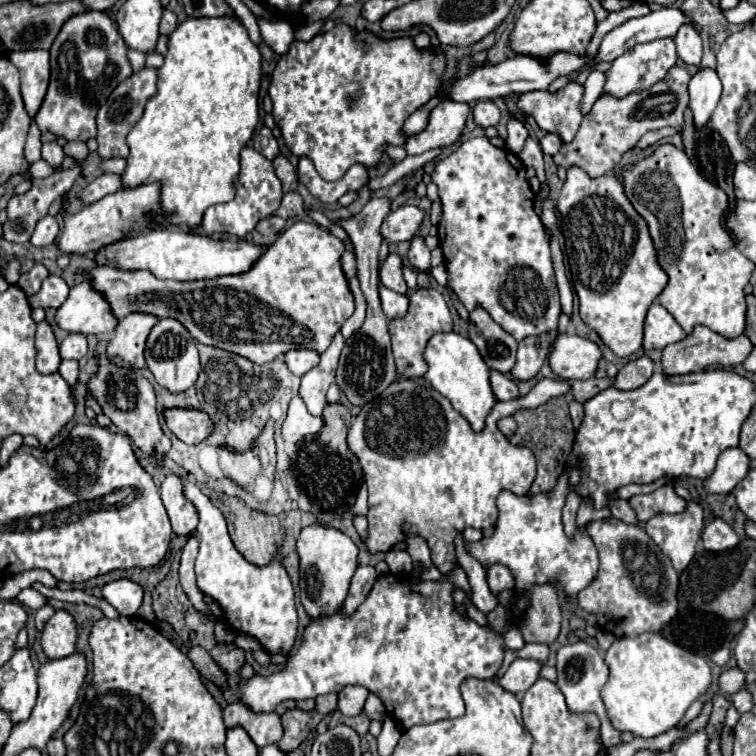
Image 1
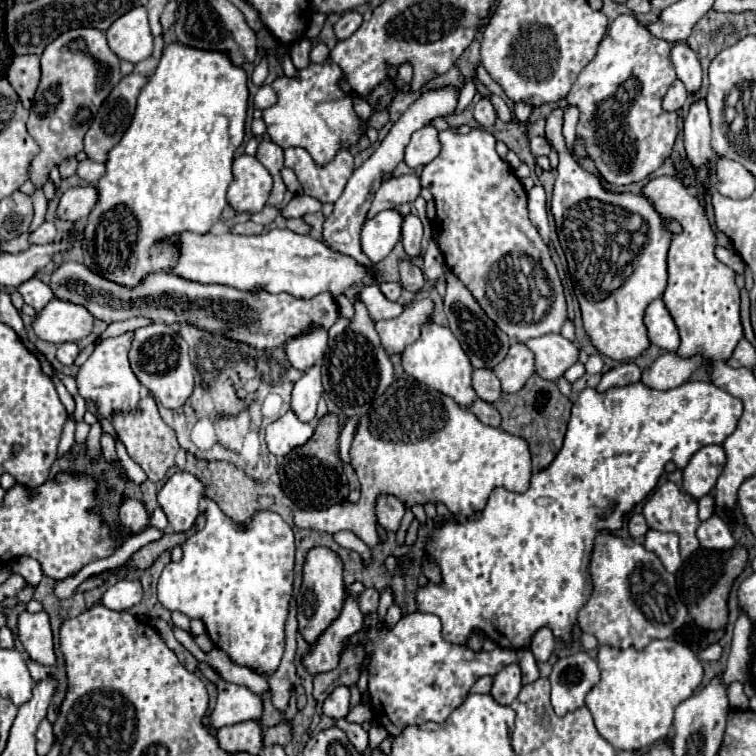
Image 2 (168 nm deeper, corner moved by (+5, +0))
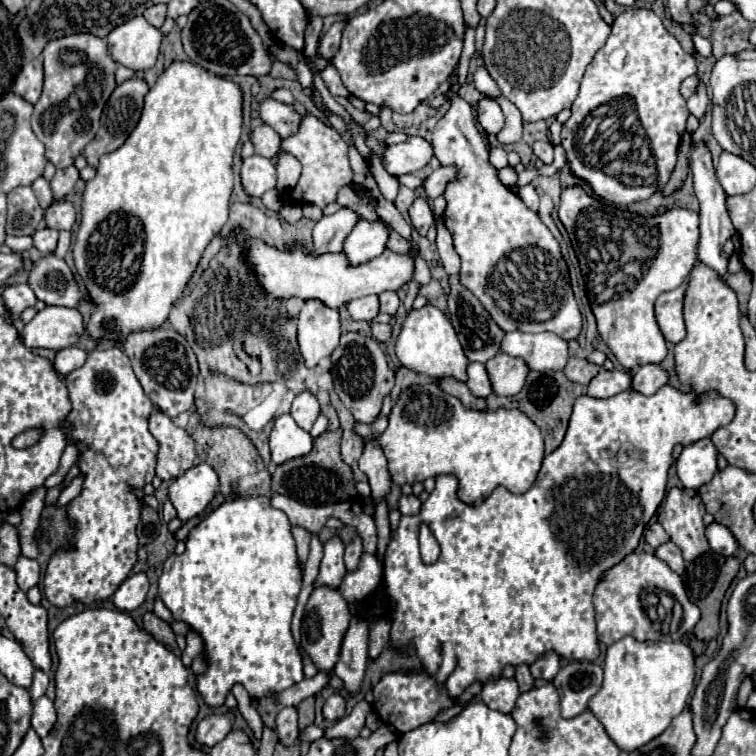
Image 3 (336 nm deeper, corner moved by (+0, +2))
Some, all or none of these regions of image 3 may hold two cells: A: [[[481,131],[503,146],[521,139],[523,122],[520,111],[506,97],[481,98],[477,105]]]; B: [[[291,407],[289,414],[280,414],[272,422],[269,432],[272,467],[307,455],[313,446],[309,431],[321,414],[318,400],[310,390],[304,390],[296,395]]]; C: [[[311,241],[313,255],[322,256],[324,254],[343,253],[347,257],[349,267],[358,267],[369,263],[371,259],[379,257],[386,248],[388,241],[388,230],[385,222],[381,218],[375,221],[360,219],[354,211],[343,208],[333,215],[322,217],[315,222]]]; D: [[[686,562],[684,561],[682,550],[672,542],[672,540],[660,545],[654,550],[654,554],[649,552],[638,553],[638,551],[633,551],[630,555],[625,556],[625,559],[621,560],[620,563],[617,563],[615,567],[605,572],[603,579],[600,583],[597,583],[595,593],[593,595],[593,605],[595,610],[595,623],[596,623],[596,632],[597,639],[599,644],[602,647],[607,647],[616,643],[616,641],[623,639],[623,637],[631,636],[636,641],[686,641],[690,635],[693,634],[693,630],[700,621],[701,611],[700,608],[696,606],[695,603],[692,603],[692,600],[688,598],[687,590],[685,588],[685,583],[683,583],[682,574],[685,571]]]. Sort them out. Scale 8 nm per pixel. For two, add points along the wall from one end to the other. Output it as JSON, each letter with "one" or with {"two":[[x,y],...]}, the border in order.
{"A":{"two":[[489,97],[499,106],[504,118],[503,127],[493,138]]},"B":{"two":[[288,414],[299,426],[308,432]]},"C":{"two":[[359,218],[342,241],[342,251]]},"D":{"two":[[654,554],[673,572],[681,576]]}}

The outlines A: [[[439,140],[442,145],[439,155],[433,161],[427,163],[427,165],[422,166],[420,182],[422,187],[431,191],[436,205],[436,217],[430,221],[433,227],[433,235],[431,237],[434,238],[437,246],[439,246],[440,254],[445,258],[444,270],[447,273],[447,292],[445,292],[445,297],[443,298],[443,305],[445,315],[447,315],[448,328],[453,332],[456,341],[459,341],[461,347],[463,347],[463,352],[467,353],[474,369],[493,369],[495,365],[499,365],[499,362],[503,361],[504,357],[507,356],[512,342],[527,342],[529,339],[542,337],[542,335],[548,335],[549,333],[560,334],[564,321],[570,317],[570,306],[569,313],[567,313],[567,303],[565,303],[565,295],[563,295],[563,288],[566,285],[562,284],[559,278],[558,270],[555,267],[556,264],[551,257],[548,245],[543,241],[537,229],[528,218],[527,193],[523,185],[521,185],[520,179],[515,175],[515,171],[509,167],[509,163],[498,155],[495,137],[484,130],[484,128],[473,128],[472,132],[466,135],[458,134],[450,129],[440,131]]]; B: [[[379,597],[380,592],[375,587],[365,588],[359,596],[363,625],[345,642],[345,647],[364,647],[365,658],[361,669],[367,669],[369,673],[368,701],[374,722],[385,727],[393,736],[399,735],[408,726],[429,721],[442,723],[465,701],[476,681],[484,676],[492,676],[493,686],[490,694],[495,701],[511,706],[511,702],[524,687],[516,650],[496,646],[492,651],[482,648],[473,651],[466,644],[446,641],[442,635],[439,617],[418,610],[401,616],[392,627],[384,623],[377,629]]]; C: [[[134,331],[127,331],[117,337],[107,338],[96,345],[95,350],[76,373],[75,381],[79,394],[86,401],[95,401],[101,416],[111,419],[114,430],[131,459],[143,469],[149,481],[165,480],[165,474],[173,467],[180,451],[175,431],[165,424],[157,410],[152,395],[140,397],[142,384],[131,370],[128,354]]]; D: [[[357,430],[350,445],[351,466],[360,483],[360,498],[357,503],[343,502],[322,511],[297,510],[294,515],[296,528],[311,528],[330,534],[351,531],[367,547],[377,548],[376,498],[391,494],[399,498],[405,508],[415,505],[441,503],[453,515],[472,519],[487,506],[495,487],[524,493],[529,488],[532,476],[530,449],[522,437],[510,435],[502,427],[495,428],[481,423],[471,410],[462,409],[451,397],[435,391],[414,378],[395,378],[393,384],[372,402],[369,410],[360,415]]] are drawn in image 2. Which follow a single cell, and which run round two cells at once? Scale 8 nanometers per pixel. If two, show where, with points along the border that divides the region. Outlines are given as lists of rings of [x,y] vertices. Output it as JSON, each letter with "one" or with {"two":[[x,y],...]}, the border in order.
{"A":{"two":[[445,264],[470,292],[480,308],[511,342]]},"B":{"two":[[517,663],[511,662],[506,664],[492,676]]},"C":{"two":[[140,397],[131,410],[125,412],[116,411],[110,418]]},"D":"one"}

